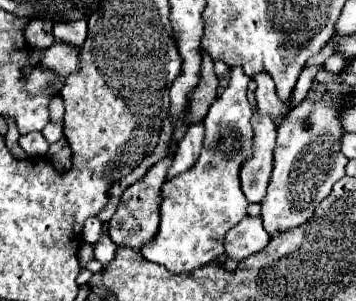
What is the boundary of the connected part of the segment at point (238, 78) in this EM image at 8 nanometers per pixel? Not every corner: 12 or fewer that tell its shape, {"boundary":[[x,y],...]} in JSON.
{"boundary":[[230,70],[202,152],[166,180],[140,250],[172,274],[224,254],[248,208],[250,78]]}

